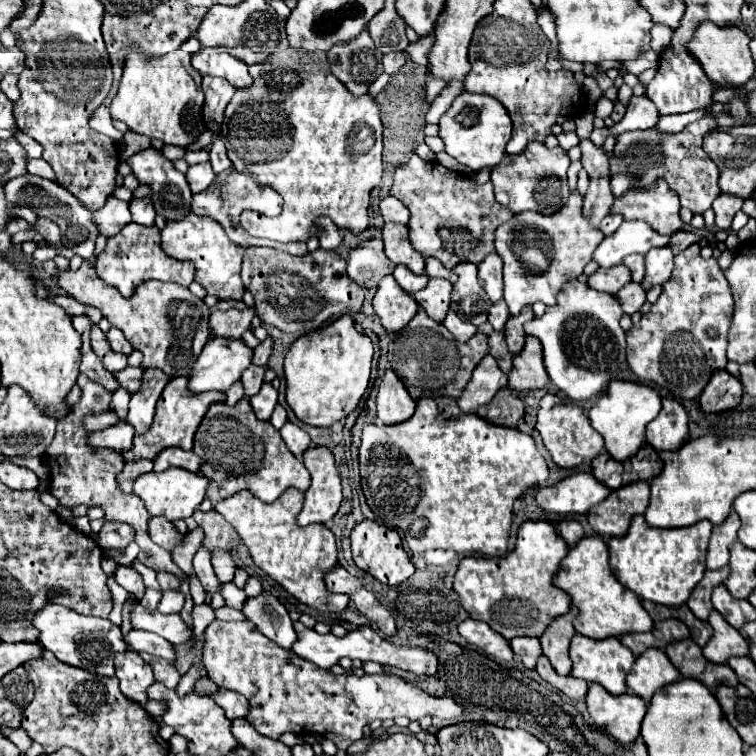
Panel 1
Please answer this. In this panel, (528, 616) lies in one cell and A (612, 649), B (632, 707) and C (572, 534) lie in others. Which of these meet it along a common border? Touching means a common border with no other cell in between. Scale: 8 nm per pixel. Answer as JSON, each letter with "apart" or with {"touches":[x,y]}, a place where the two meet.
{"A":"apart","B":"apart","C":{"touches":[562,537]}}

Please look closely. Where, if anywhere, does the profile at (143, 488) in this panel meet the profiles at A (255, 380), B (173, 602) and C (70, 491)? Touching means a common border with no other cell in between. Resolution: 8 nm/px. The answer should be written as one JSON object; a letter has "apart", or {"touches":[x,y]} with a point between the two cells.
{"A":"apart","B":"apart","C":{"touches":[142,502]}}

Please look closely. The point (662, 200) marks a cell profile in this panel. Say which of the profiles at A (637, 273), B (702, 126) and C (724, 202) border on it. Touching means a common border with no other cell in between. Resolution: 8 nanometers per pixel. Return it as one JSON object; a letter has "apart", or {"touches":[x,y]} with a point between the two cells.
{"A":"apart","B":{"touches":[651,187]},"C":"apart"}

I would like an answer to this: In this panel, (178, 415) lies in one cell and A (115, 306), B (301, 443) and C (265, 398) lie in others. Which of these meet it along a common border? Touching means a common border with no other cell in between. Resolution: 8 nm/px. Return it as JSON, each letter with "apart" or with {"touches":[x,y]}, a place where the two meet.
{"A":{"touches":[180,376]},"B":"apart","C":"apart"}

